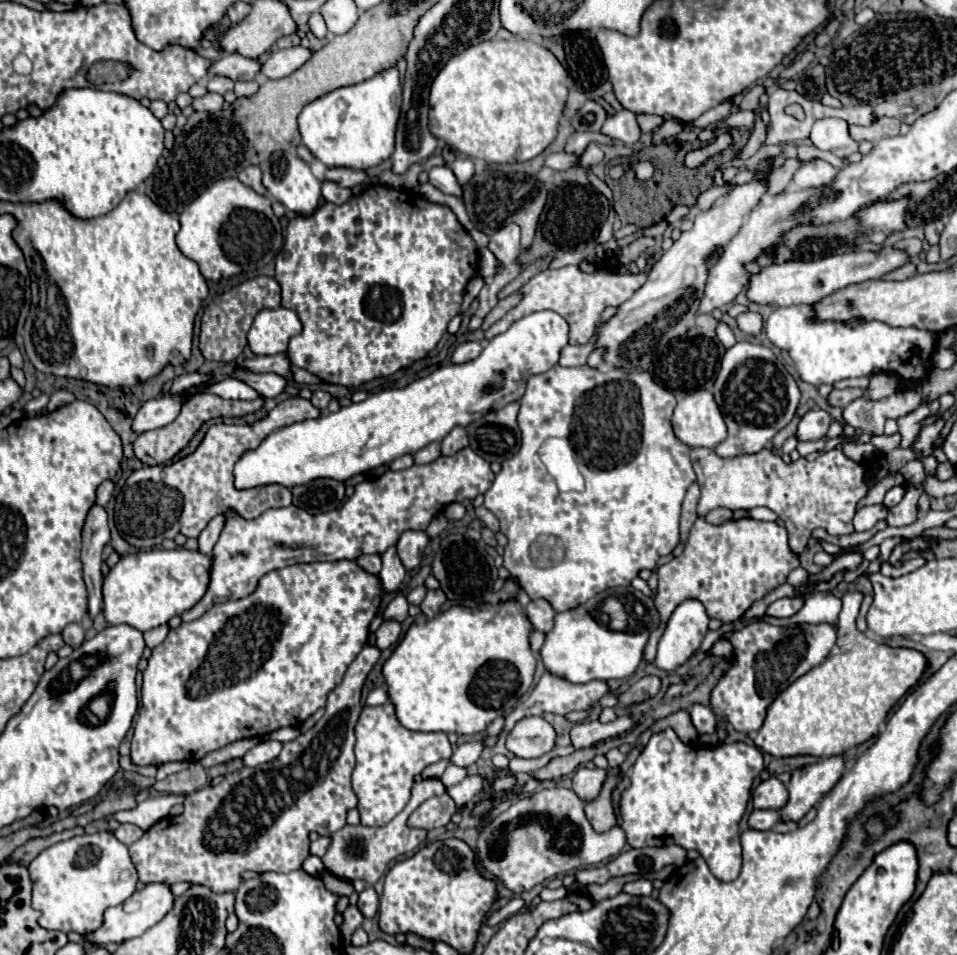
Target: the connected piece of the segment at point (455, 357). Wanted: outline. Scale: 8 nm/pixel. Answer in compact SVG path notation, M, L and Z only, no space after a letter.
M462 342L452 354L452 362L454 364L464 364L464 362L476 358L480 352L482 352L482 344L480 342Z

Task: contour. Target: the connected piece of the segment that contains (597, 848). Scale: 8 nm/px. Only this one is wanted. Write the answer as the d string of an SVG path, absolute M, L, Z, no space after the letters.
M548 788L516 800L482 828L476 842L476 864L514 894L522 894L548 878L616 856L624 842L620 826L602 834L594 832L584 814L584 802L574 790Z

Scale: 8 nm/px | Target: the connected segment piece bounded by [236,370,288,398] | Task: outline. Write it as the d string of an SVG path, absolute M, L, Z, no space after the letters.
M238 370L236 378L252 386L260 396L264 398L274 398L284 392L286 388L286 378L280 378L278 374L250 374L246 370Z

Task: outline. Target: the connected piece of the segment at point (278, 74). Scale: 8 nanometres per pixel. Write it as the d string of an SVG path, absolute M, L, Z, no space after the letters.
M294 46L294 48L288 48L288 50L272 48L270 58L266 62L262 62L262 66L260 66L260 74L266 76L266 78L284 78L284 76L290 76L310 56L312 56L312 52L308 48L302 48L302 46Z

